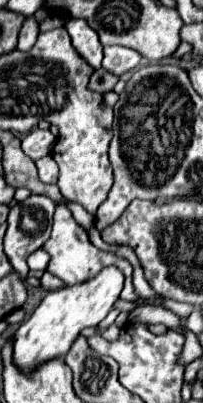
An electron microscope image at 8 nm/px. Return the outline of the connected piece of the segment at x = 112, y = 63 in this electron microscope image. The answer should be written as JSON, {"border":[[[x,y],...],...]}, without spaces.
{"border":[[[110,45],[110,47],[104,47],[104,61],[102,61],[102,67],[110,73],[126,73],[130,69],[134,69],[136,65],[142,63],[142,55],[136,53],[134,49],[128,49],[128,47],[122,47],[122,45]]]}

